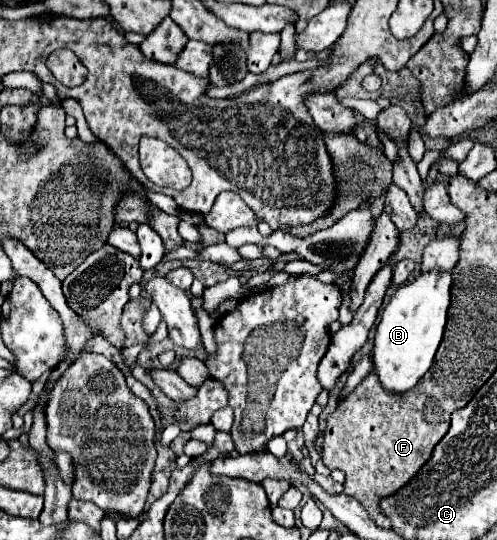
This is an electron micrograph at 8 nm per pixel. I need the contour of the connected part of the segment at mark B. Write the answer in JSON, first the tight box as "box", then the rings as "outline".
{"box":[372,270,450,394],"outline":[[[450,270],[424,272],[410,284],[400,286],[390,298],[390,302],[384,306],[380,322],[376,326],[372,362],[374,372],[386,392],[404,394],[412,390],[416,382],[430,370],[446,326],[446,310],[450,306],[450,284]]]}

